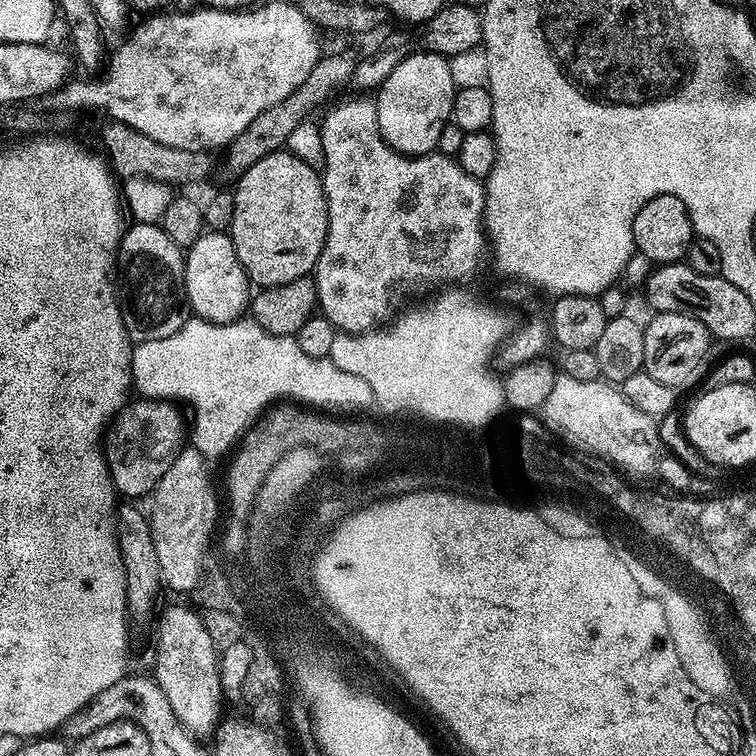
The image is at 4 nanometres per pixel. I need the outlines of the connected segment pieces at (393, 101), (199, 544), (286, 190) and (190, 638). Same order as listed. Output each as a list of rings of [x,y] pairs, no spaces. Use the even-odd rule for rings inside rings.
[[[419,50],[398,62],[374,96],[378,130],[384,141],[403,156],[427,156],[436,151],[442,126],[450,123],[458,81],[452,77],[449,57]]]
[[[191,446],[181,447],[180,453],[172,460],[170,470],[162,474],[158,486],[150,494],[152,512],[148,516],[148,526],[152,531],[154,554],[158,556],[158,570],[163,587],[174,594],[178,588],[187,588],[196,576],[196,566],[199,564],[200,549],[204,546],[205,535],[211,527],[213,515],[212,493],[208,488],[209,461],[198,449]]]
[[[281,150],[266,154],[266,158],[254,162],[254,166],[243,172],[235,184],[236,188],[232,192],[234,222],[230,235],[238,254],[238,262],[242,262],[249,281],[257,289],[262,289],[282,286],[282,282],[294,282],[294,278],[309,275],[322,254],[322,246],[328,233],[328,199],[324,193],[321,173],[306,166],[306,162],[302,162],[302,158],[298,158],[293,152]]]
[[[168,608],[160,616],[160,629],[156,632],[156,672],[154,679],[160,685],[162,693],[170,702],[174,718],[193,737],[211,737],[222,720],[220,702],[222,691],[220,685],[220,666],[217,659],[217,650],[208,627],[197,612],[190,612],[186,608]]]

